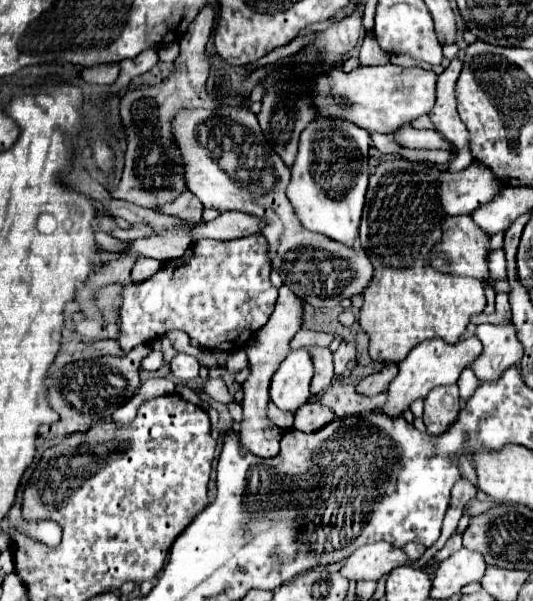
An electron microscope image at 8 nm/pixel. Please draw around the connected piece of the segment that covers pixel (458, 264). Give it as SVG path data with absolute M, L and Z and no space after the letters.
M469 214L447 216L443 222L443 238L433 252L443 252L449 258L449 268L439 256L433 256L433 264L439 270L449 270L459 276L473 276L479 280L489 280L487 256L489 256L489 236L475 236L475 224Z

